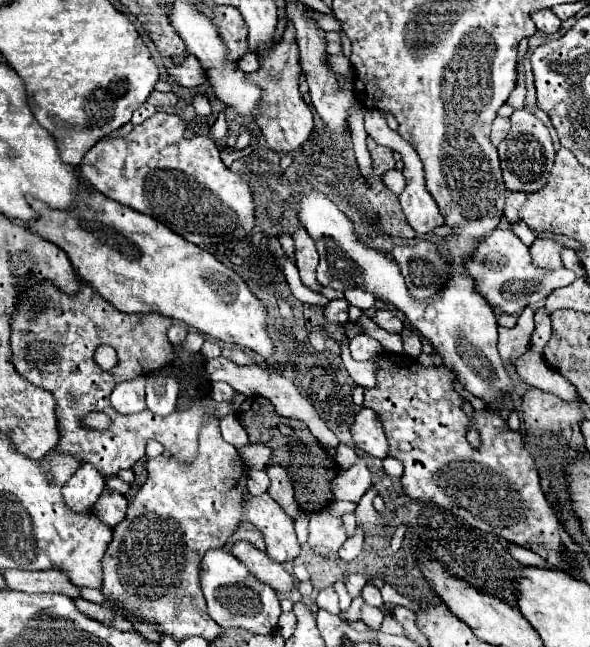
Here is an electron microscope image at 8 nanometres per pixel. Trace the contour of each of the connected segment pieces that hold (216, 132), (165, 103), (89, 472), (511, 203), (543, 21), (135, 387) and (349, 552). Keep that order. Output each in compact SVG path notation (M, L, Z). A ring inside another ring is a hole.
M222 110L217 117L216 122L210 129L210 135L215 140L222 140L229 135L229 126L225 121L225 110Z
M154 91L148 97L148 103L156 105L156 107L172 107L172 105L178 103L178 95L176 93L160 93L160 91Z
M82 463L82 467L72 475L72 479L62 489L64 501L72 511L92 509L100 493L104 491L104 483L106 479L92 463Z
M508 191L508 195L506 195L506 209L504 209L504 217L508 219L508 223L516 223L520 219L518 211L524 205L524 199L526 199L524 193Z
M550 9L532 11L530 17L532 17L532 21L536 23L538 31L542 31L542 33L554 33L554 31L558 31L558 27L560 27L560 23L562 23Z
M144 375L130 379L130 381L124 381L124 383L118 383L110 395L112 407L122 415L132 415L132 413L144 411L146 409L144 387L146 387Z
M358 527L358 529L356 529L356 535L342 545L342 549L340 549L340 559L346 561L346 563L352 561L354 557L358 557L358 553L360 553L362 547L364 547L364 531L362 531L362 527Z

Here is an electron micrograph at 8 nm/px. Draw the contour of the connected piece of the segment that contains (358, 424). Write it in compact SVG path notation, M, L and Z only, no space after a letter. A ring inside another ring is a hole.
M364 407L352 425L352 439L356 441L356 445L364 451L368 451L370 455L378 457L378 459L386 459L388 457L388 443L384 431L382 431L382 423L380 417Z

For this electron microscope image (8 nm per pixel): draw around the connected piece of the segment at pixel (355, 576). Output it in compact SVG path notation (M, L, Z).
M348 573L348 577L346 577L348 593L350 593L352 597L356 597L356 595L362 591L362 587L366 585L366 579L368 579L366 573Z

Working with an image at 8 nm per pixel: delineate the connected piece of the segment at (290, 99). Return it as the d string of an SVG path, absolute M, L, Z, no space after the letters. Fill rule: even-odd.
M288 25L282 41L268 51L260 53L260 71L250 73L248 79L262 87L262 105L258 127L268 143L268 149L274 153L294 153L300 151L312 133L312 111L304 103L298 91L298 77L302 73L298 65L298 47L292 35L292 27Z

